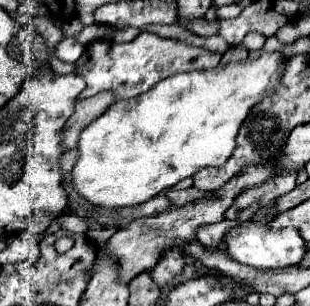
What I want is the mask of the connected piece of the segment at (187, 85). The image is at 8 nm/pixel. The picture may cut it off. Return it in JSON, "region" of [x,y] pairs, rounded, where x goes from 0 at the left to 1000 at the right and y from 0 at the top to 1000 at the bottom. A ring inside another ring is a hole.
{"region":[[[855,170],[829,196],[745,203],[681,229],[577,235],[539,261],[519,261],[481,301],[448,320],[390,327],[358,340],[313,392],[300,392],[255,451],[248,529],[229,556],[235,621],[306,673],[397,680],[442,673],[526,621],[565,608],[577,588],[623,575],[668,542],[719,542],[758,484],[758,444],[816,340],[848,307],[881,301],[906,275],[906,170]]]}

